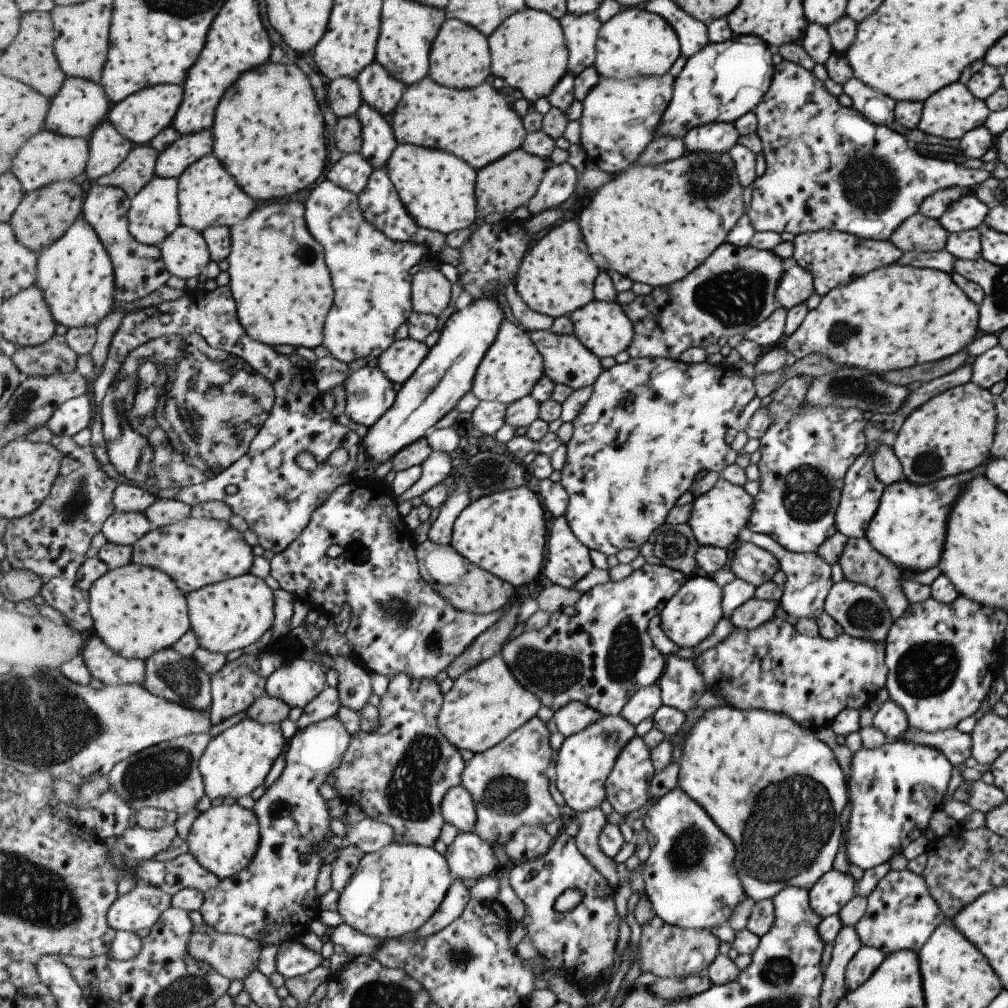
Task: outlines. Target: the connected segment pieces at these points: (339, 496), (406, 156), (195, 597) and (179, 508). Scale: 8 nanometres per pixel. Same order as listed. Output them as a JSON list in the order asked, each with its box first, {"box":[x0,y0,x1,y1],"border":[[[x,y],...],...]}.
[{"box":[270,477,508,680],"border":[[[356,477],[347,478],[332,495],[326,495],[326,498],[328,501],[315,510],[311,517],[311,522],[302,532],[302,536],[297,538],[289,548],[285,549],[282,553],[274,555],[270,560],[271,576],[277,580],[279,588],[288,590],[291,594],[294,594],[297,600],[301,600],[304,604],[307,604],[313,615],[317,612],[331,612],[331,614],[337,615],[339,612],[343,612],[345,606],[350,606],[350,622],[345,638],[353,646],[352,652],[354,652],[355,658],[359,658],[360,662],[363,663],[363,667],[371,674],[379,673],[383,676],[388,676],[390,680],[393,677],[397,677],[399,673],[410,674],[413,678],[419,680],[422,678],[433,679],[439,672],[443,672],[443,670],[447,671],[449,666],[453,664],[453,661],[459,658],[481,634],[489,630],[494,624],[497,624],[497,621],[500,621],[506,615],[508,608],[482,615],[466,613],[465,611],[456,609],[423,578],[419,566],[418,554],[415,554],[413,538],[409,538],[411,536],[409,534],[409,528],[405,524],[404,516],[399,514],[399,508],[397,508],[399,503],[397,496],[393,494],[391,488],[385,487],[385,483],[382,480],[375,479],[374,477],[369,477],[366,480]]]},{"box":[386,143,480,234],"border":[[[399,143],[386,170],[403,204],[420,227],[451,234],[463,228],[473,229],[480,221],[478,171],[458,155],[446,150]]]},{"box":[186,572,277,654],"border":[[[250,572],[190,592],[186,597],[188,598],[192,631],[197,635],[200,646],[214,653],[229,654],[233,650],[243,650],[243,648],[251,646],[267,630],[272,629],[276,619],[277,596],[275,591],[267,586],[265,580]]]},{"box":[145,498,192,530],"border":[[[157,498],[145,514],[150,519],[151,526],[157,530],[191,517],[192,506],[177,499]]]}]

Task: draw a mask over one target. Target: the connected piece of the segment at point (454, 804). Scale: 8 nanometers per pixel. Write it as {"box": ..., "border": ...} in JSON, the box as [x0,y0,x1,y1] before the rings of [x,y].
{"box":[442,785,478,833],"border":[[[459,785],[449,790],[442,802],[442,813],[446,822],[460,833],[475,833],[478,822],[478,806],[474,796]]]}

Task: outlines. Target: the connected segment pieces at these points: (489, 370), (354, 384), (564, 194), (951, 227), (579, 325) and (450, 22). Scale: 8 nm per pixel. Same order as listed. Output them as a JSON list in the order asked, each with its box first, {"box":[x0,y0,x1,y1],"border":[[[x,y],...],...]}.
[{"box":[473,320,545,405],"border":[[[509,320],[503,321],[497,340],[479,365],[473,394],[481,400],[499,401],[510,405],[532,394],[532,390],[545,375],[545,369],[542,352],[535,346],[529,331],[521,330]]]},{"box":[345,367,398,428],"border":[[[363,367],[345,379],[345,414],[353,424],[370,428],[394,405],[398,391],[378,367]]]},{"box":[528,162,581,216],"border":[[[569,162],[553,164],[528,207],[534,216],[565,204],[576,193],[581,175]]]},{"box":[938,191,988,234],"border":[[[964,191],[959,200],[952,202],[945,209],[938,221],[947,234],[977,229],[983,224],[988,210],[973,193]]]},{"box":[571,299,634,358],"border":[[[595,299],[586,304],[582,309],[576,310],[571,318],[574,320],[575,332],[582,343],[586,344],[599,358],[607,356],[616,357],[623,351],[627,351],[634,341],[634,322],[626,313],[622,304],[617,301],[605,302]]]},{"box":[429,19,493,89],"border":[[[447,19],[431,51],[429,77],[440,85],[468,89],[493,77],[490,39],[482,31],[459,19]]]}]

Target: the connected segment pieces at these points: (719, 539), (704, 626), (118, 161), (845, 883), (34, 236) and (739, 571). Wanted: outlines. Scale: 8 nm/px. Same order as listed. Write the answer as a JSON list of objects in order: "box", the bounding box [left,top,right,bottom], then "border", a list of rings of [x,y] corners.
[{"box":[688,474,753,549],"border":[[[721,474],[717,484],[707,494],[697,497],[693,504],[694,509],[688,523],[700,546],[726,549],[737,542],[741,530],[748,526],[751,520],[753,497],[747,492],[746,487],[733,484]]]},{"box":[659,572,725,647],"border":[[[701,572],[693,575],[681,590],[667,603],[659,615],[665,634],[680,647],[695,647],[713,634],[715,626],[725,618],[723,610],[724,587],[721,588],[712,576]]]},{"box":[87,121,135,181],"border":[[[109,121],[98,125],[89,140],[91,141],[91,156],[87,174],[88,178],[94,178],[96,181],[117,170],[135,147],[132,140],[123,136]]]},{"box":[809,870,854,918],"border":[[[828,870],[809,890],[811,910],[814,910],[815,914],[821,918],[837,915],[839,909],[853,898],[854,882],[849,873]]]},{"box":[10,181,85,254],"border":[[[59,181],[34,193],[26,193],[22,204],[18,206],[10,220],[19,242],[38,254],[51,246],[75,224],[77,216],[81,216],[84,207],[83,198],[85,194],[79,183],[71,181]]]},{"box":[730,541,778,588],"border":[[[744,541],[734,551],[730,566],[737,578],[750,582],[755,588],[770,581],[778,570],[778,562],[769,551]]]}]

